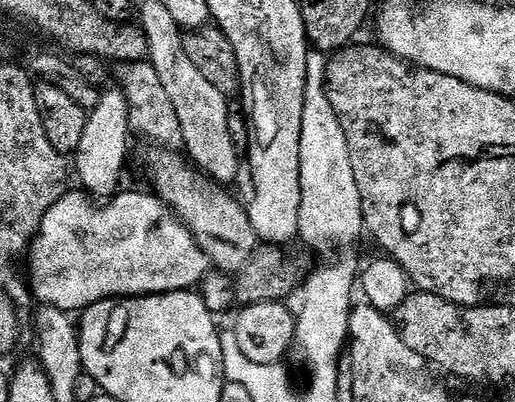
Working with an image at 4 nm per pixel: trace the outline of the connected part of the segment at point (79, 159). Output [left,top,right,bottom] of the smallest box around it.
[74,88,128,200]

